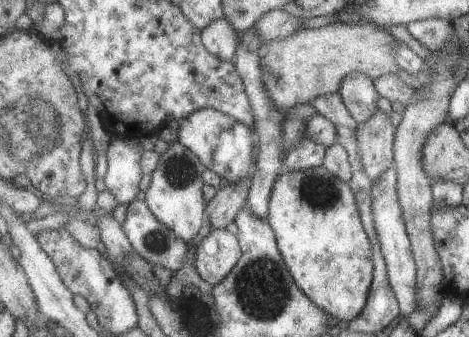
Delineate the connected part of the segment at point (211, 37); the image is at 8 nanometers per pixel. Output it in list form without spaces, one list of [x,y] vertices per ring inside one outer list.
[[[225,18],[218,19],[202,29],[205,47],[217,57],[232,61],[236,60],[239,45],[239,33],[232,23]]]

